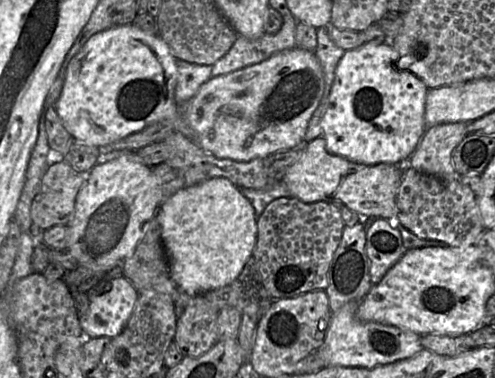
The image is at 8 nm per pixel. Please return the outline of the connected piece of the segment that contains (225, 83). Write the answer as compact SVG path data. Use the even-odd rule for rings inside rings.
M300 47L277 53L261 63L224 74L211 77L197 91L195 96L184 106L184 117L189 126L195 132L198 144L204 151L219 159L232 159L235 161L251 161L256 158L267 158L275 152L287 151L304 143L304 136L312 114L318 107L324 93L324 76L322 67L315 55L315 52Z

